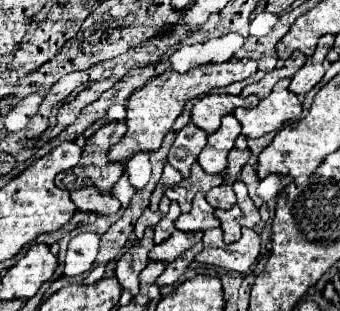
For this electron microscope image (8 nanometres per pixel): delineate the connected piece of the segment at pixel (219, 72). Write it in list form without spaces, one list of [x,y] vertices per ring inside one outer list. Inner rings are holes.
[[[227,60],[221,64],[203,64],[197,66],[185,74],[179,74],[175,70],[167,70],[161,76],[149,80],[149,84],[145,84],[143,88],[139,88],[137,92],[133,92],[127,100],[127,132],[121,138],[119,144],[115,144],[113,148],[109,148],[107,156],[111,162],[125,162],[129,156],[133,156],[139,150],[159,150],[165,134],[171,130],[175,118],[183,112],[183,106],[187,104],[187,100],[191,98],[199,98],[209,94],[213,88],[223,88],[231,82],[237,80],[245,80],[249,76],[253,76],[257,72],[257,62],[255,60]]]

